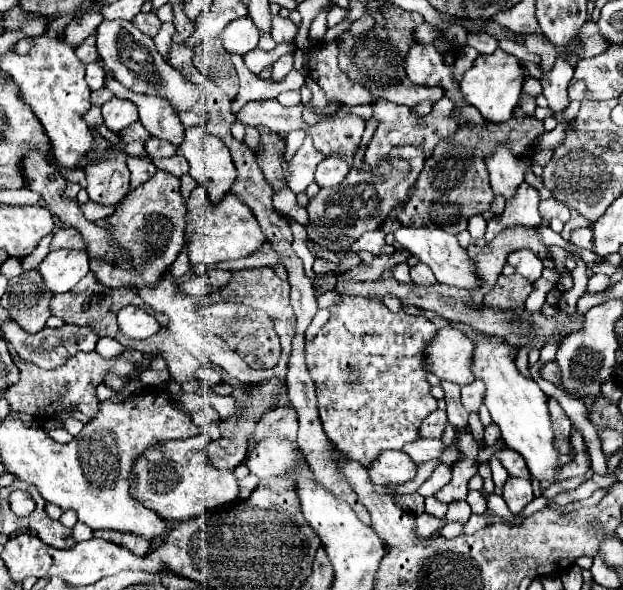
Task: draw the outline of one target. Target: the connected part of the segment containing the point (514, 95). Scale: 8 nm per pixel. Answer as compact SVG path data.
M496 49L492 55L480 55L474 61L474 65L462 75L460 89L464 93L464 99L482 113L484 121L504 123L512 117L518 105L522 83L524 83L524 77L520 73L520 61L514 55L508 55L502 49Z

